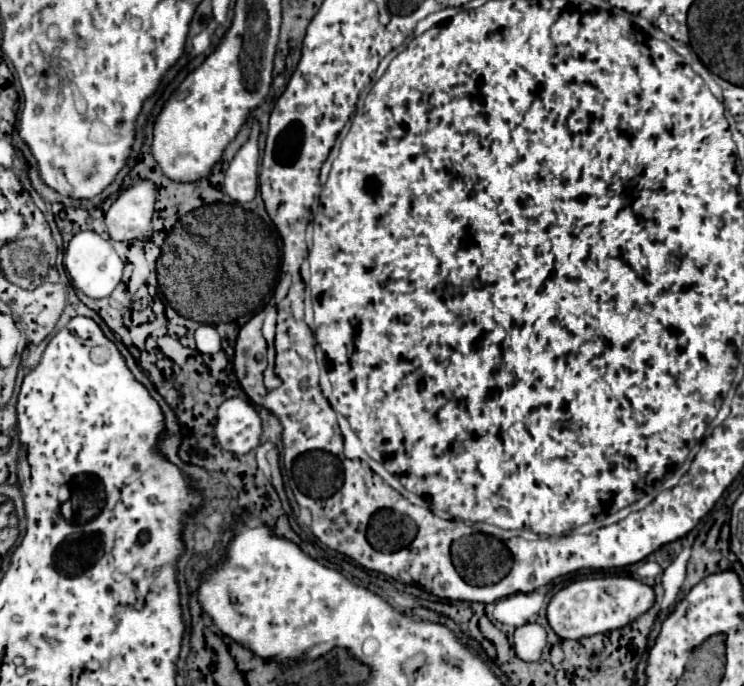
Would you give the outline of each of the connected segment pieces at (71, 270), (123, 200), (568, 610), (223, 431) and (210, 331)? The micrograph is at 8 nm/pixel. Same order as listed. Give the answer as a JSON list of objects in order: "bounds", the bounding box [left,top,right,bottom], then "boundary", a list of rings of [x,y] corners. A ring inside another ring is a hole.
[{"bounds":[64,231,124,299],"boundary":[[[80,231],[70,239],[70,245],[64,253],[64,269],[68,271],[72,285],[78,291],[82,291],[88,297],[100,299],[100,297],[108,297],[114,291],[114,287],[120,283],[124,263],[114,251],[114,247],[106,239],[102,239],[98,233]]]},{"bounds":[106,179,156,241],"boundary":[[[136,179],[126,187],[106,211],[106,227],[114,241],[144,239],[148,233],[156,203],[156,185],[148,179]]]},{"bounds":[546,575,654,639],"boundary":[[[607,575],[579,579],[560,589],[548,603],[546,619],[562,639],[582,639],[596,633],[620,629],[654,605],[654,591],[629,575]]]},{"bounds":[216,397,262,455],"boundary":[[[230,397],[218,407],[216,439],[224,451],[244,455],[258,447],[262,421],[254,405],[242,397]]]},{"bounds":[194,325,220,355],"boundary":[[[200,325],[194,333],[194,341],[196,341],[196,347],[200,353],[212,355],[212,353],[220,351],[220,335],[210,325]]]}]

